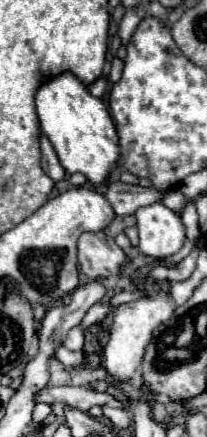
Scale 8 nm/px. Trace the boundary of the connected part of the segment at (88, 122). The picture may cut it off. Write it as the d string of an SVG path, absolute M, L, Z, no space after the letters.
M70 71L44 79L36 91L36 111L42 133L50 139L66 173L84 173L90 183L104 181L114 169L120 149L114 123L100 99Z

